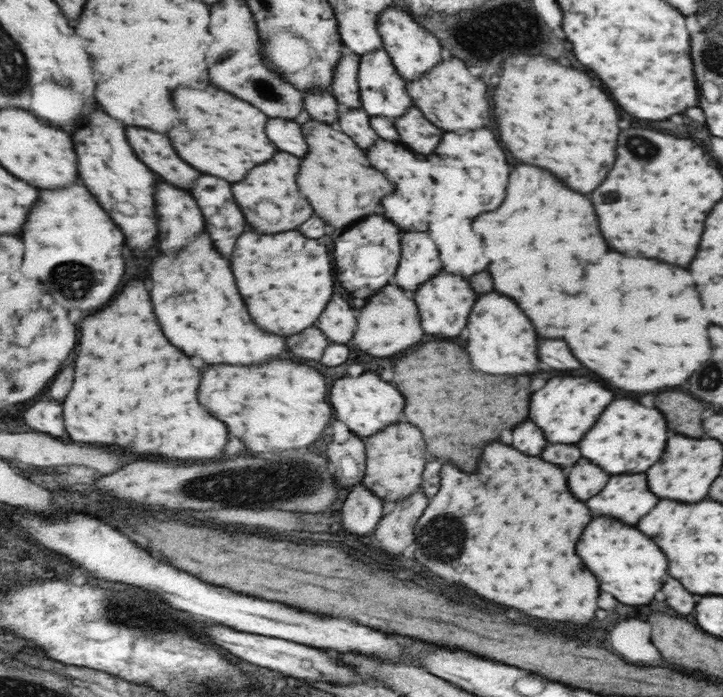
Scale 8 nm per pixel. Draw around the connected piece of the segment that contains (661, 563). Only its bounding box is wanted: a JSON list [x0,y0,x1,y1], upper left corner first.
[577,518,667,606]

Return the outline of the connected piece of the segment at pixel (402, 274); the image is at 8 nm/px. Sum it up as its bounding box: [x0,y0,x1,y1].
[393,232,441,290]

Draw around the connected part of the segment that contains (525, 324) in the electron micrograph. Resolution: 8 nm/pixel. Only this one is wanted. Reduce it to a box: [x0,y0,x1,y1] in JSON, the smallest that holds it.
[465,292,581,376]

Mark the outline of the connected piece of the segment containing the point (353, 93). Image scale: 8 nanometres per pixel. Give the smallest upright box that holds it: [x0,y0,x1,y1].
[331,54,359,108]

